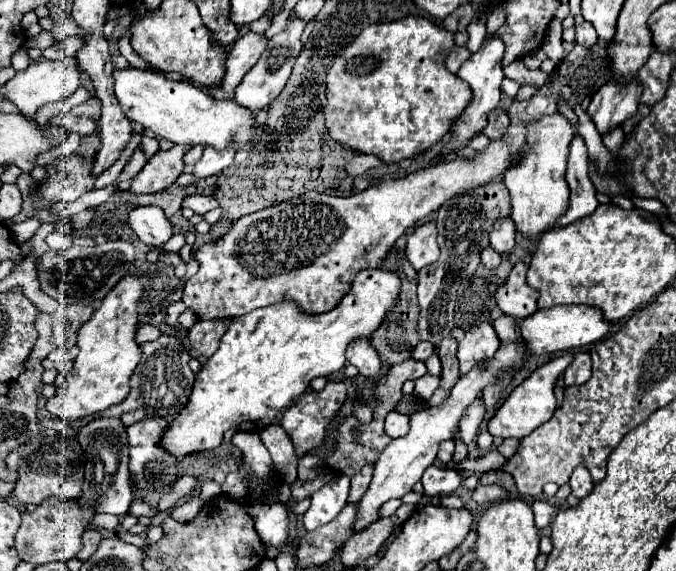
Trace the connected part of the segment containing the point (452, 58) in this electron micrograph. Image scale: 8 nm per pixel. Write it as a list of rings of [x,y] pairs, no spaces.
[[[452,46],[450,52],[446,54],[446,70],[456,74],[456,70],[462,66],[464,60],[470,58],[470,52],[466,48],[458,48],[458,46]]]

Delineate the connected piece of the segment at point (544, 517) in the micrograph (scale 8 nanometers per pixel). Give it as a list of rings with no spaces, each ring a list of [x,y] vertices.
[[[536,500],[532,504],[532,510],[534,510],[534,516],[536,516],[536,526],[542,530],[544,526],[550,524],[552,516],[554,516],[554,508],[546,502],[546,500]]]

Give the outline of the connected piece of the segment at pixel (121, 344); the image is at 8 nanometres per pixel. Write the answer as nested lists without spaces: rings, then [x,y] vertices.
[[[126,276],[116,288],[110,290],[108,298],[104,298],[102,306],[92,314],[92,318],[80,326],[78,330],[78,356],[74,360],[72,372],[66,376],[64,386],[56,388],[54,398],[46,402],[46,410],[64,420],[80,420],[92,414],[98,414],[114,404],[120,404],[128,396],[128,380],[136,362],[140,360],[140,346],[136,344],[136,328],[138,328],[138,300],[144,296],[148,288],[148,278]]]

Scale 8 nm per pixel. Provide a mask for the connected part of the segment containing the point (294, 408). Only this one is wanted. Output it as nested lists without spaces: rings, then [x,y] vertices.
[[[328,380],[324,390],[320,390],[320,392],[310,390],[302,398],[298,398],[290,408],[286,408],[286,412],[282,416],[282,428],[288,432],[298,456],[302,456],[302,454],[306,454],[306,452],[310,452],[322,444],[322,440],[326,436],[326,428],[332,422],[332,418],[336,416],[338,408],[344,404],[344,400],[346,400],[344,382]]]

